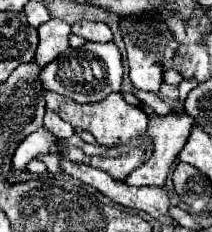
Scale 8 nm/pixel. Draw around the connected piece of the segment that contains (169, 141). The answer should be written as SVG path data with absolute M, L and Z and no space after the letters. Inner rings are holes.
M187 113L151 115L147 125L147 135L153 139L153 155L147 163L137 167L125 179L127 185L163 185L171 165L175 163L179 151L183 149L189 131L193 127L193 117Z

